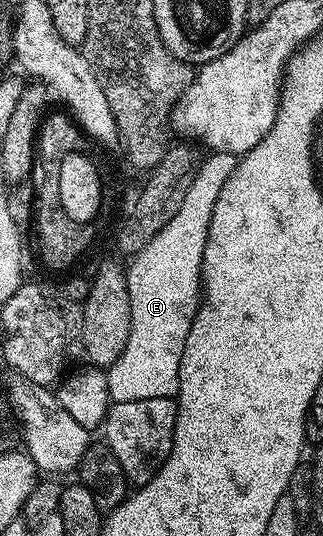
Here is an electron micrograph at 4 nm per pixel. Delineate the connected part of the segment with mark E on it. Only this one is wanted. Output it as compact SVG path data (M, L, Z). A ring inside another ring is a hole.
M213 151L195 168L195 180L185 193L185 202L173 221L130 260L127 272L131 332L121 357L106 368L111 403L141 401L145 397L175 399L179 393L179 366L185 349L185 337L195 320L201 302L203 254L213 205L235 171L236 156Z

